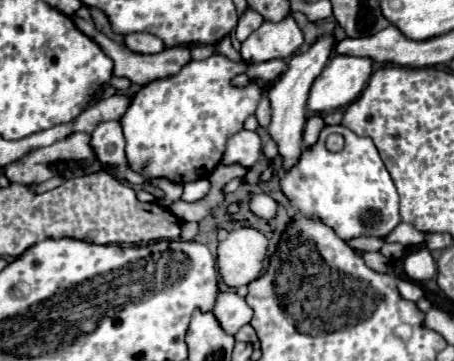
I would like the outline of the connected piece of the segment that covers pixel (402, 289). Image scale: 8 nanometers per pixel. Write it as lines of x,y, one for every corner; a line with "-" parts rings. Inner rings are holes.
399,281
399,293
401,293
401,297
405,297
409,301
419,301
425,295
423,287
413,281

